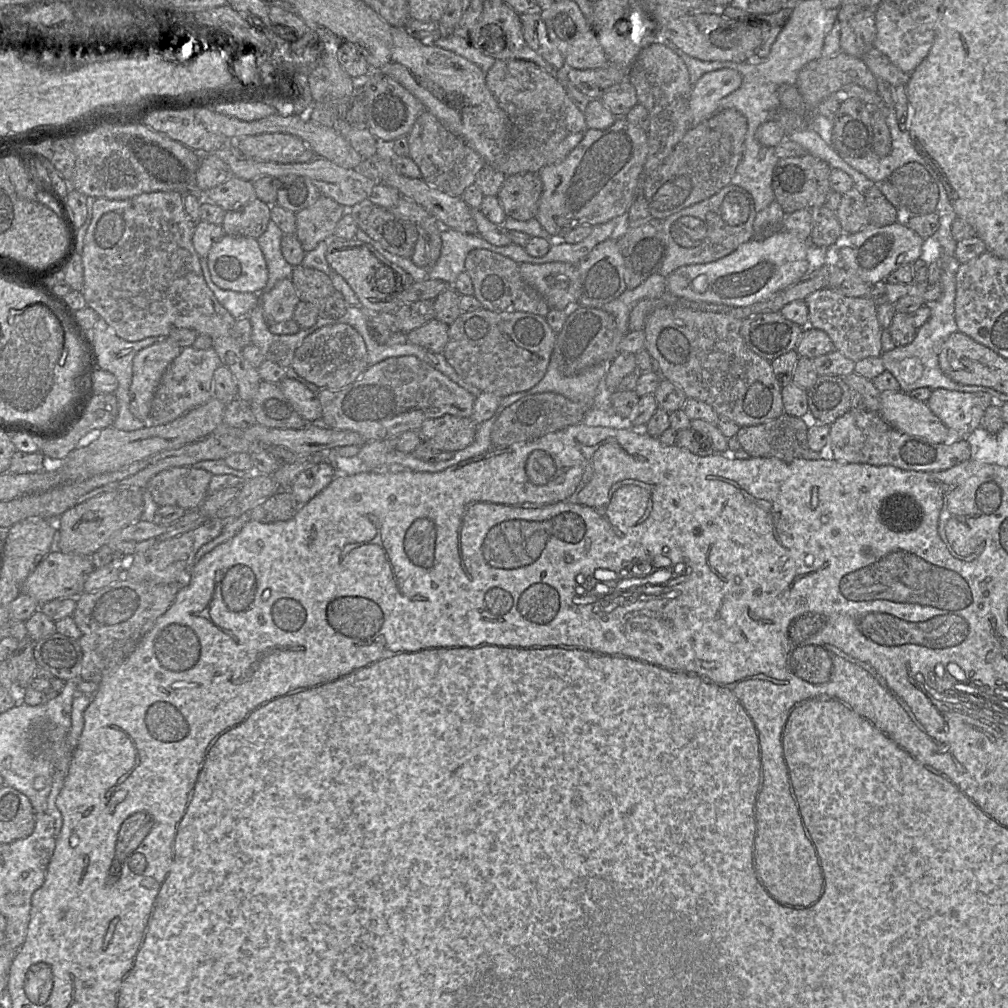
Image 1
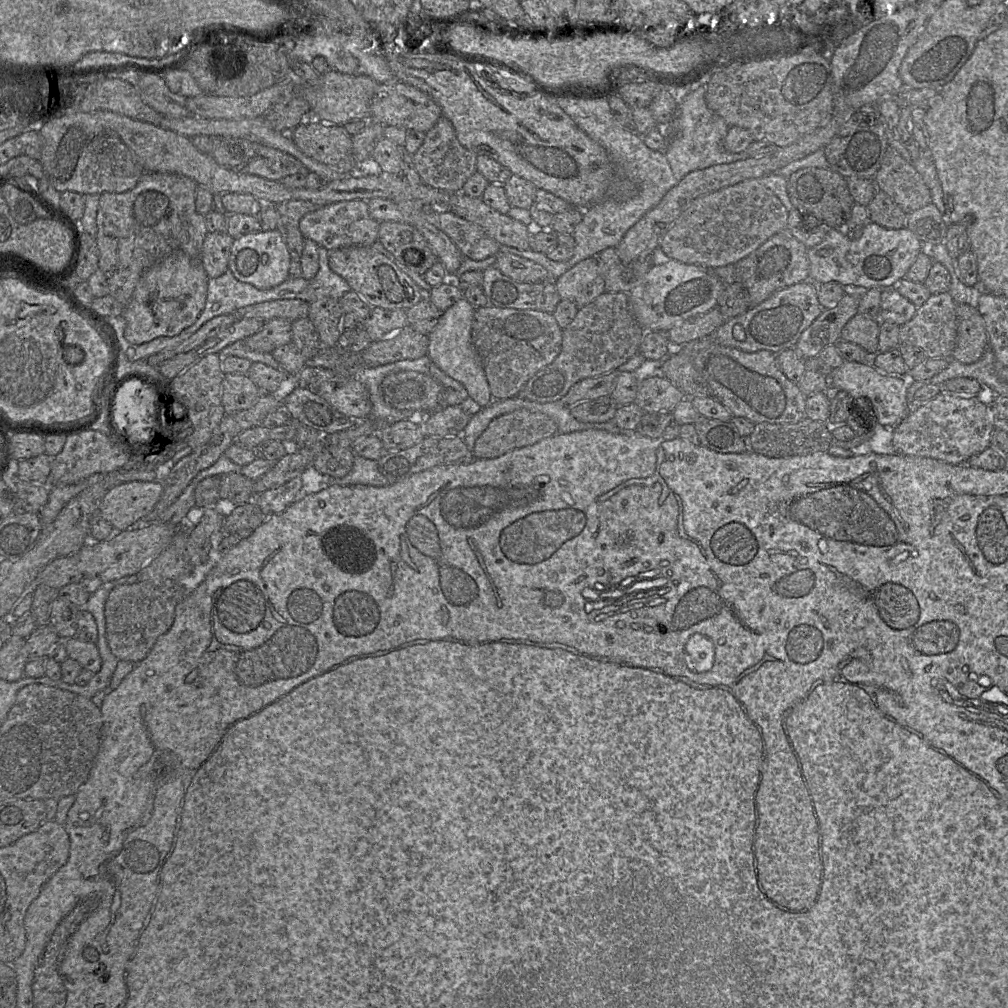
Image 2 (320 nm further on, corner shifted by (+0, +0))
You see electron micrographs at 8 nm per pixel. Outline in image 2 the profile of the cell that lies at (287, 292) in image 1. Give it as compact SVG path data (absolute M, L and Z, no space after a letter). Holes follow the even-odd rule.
M285 318L268 320L257 333L244 341L253 351L272 353L276 348L292 342L292 321Z

